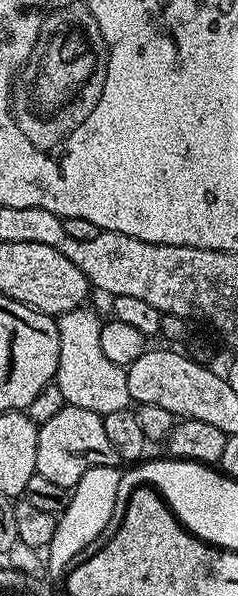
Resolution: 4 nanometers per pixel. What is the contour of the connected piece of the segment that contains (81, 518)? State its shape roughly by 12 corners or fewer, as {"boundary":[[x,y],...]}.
{"boundary":[[99,466],[76,483],[44,560],[48,577],[109,530],[123,470]]}

